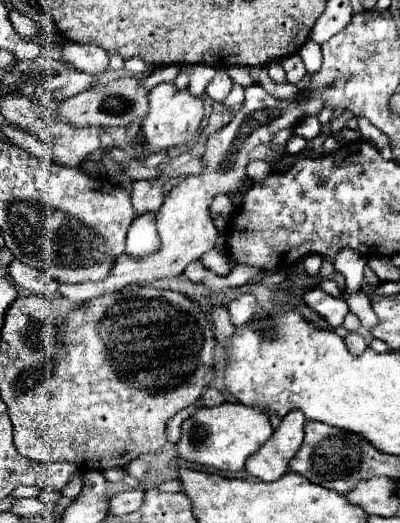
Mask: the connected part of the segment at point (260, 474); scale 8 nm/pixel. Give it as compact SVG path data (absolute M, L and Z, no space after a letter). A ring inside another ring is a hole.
M300 410L288 412L272 438L246 462L246 472L258 480L272 482L288 472L288 462L304 440L304 414Z

